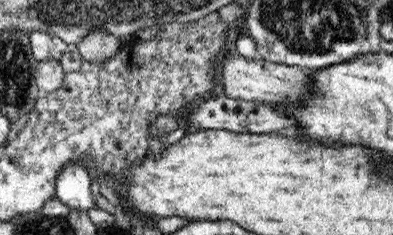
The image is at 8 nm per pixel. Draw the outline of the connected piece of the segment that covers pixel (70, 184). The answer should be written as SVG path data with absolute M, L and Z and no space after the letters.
M69 165L57 179L56 197L60 202L81 211L96 205L96 180L87 166Z

